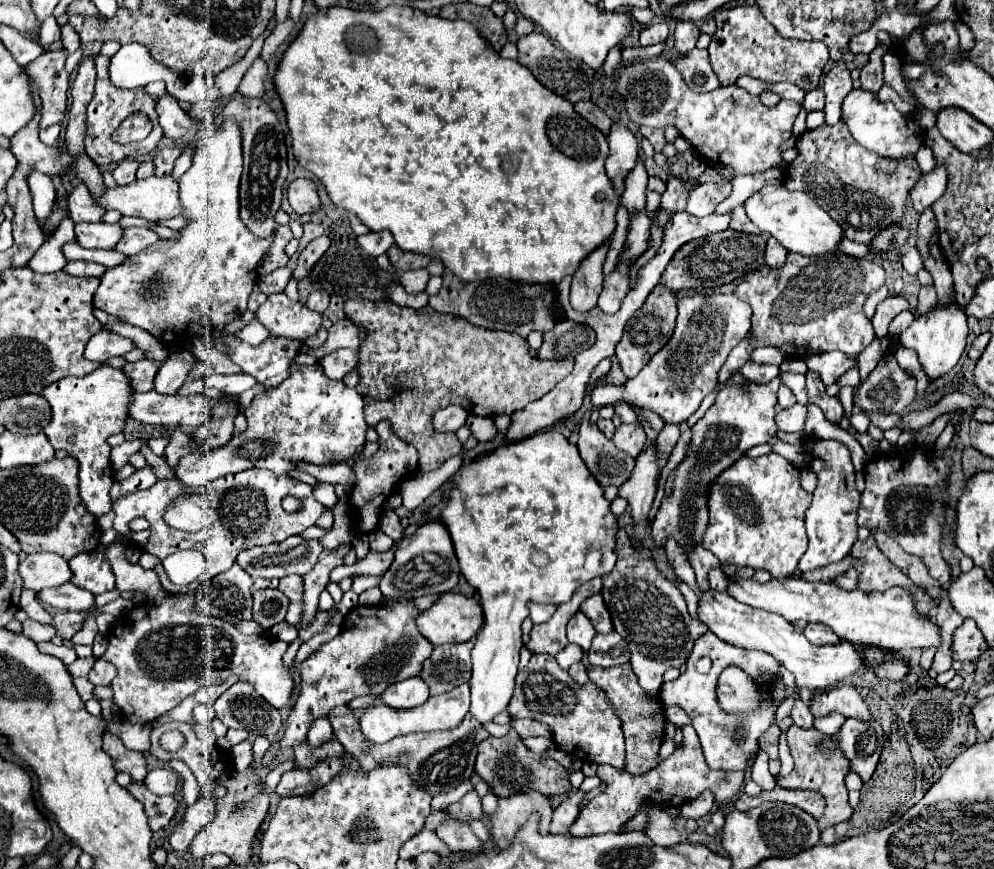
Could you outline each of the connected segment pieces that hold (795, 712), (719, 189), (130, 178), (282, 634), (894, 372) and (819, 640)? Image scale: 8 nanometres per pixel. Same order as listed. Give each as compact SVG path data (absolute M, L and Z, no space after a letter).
M800 697L795 701L795 705L791 711L791 718L793 723L798 727L809 729L813 727L814 716L812 715L810 709L805 705Z
M703 183L691 191L689 203L687 203L687 213L705 217L715 211L715 207L725 201L731 195L731 183L719 185L719 183Z
M127 159L127 161L121 161L115 171L113 171L113 179L119 183L119 185L129 185L135 181L135 171L137 171L139 163L133 161L133 159Z
M287 621L277 623L277 625L274 625L269 632L272 637L285 641L285 643L288 644L298 636L298 629L296 626L287 623Z
M883 355L877 367L855 391L855 407L873 413L903 413L917 397L917 379L897 365L893 355Z
M809 623L803 631L803 635L813 643L813 645L827 645L827 643L839 643L839 637L825 625L821 623Z

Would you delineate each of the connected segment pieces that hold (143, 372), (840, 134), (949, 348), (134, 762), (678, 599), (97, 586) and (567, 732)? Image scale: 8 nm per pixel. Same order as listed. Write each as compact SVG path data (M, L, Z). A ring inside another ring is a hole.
M143 359L135 363L127 363L123 371L131 377L131 387L135 391L149 391L153 389L153 379L159 371L163 361L153 361L153 359Z
M845 123L821 125L813 131L805 131L799 141L799 157L787 167L785 187L805 191L817 205L821 205L839 225L847 239L857 243L871 243L877 231L901 223L907 215L909 193L913 191L921 169L917 161L907 157L903 161L891 161L861 147Z
M953 297L947 305L937 303L931 313L917 317L913 321L913 325L907 331L903 331L899 337L901 337L903 347L911 347L917 351L927 377L935 379L935 377L945 375L959 361L959 357L965 349L965 343L967 343L967 315L965 315L963 307L957 305L957 301Z
M105 731L105 735L103 735L103 747L105 747L105 753L111 755L113 767L115 767L117 773L119 773L119 771L121 771L121 773L129 773L133 781L143 781L145 775L149 773L145 755L127 749L127 747L121 743L121 739L115 737L115 735L111 735L109 731Z
M623 529L617 533L617 565L603 577L603 599L611 613L615 631L627 639L631 651L631 667L639 677L645 693L659 693L663 673L669 667L681 667L693 647L693 641L707 631L707 627L687 613L681 591L657 571L651 553L637 547Z
M81 553L69 561L73 571L73 583L81 589L91 591L93 595L101 595L105 591L115 589L115 575L103 553Z
M533 653L527 671L517 675L515 693L507 711L513 719L527 717L547 723L553 729L553 741L557 747L579 759L625 767L625 739L621 721L613 715L609 699L605 701L605 691L591 681L585 687L573 683L569 673L559 667L555 657Z

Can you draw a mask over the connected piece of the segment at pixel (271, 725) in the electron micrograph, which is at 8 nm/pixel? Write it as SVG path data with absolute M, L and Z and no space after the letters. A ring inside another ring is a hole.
M251 683L231 685L213 705L217 717L231 729L247 729L253 735L269 737L271 741L279 733L283 719L279 709L265 703Z

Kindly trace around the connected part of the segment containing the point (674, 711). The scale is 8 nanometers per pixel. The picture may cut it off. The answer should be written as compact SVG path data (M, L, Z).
M671 705L671 707L665 709L665 719L671 721L671 723L675 723L675 725L691 723L691 719L687 717L687 713L685 713L681 707L677 707L677 705Z

